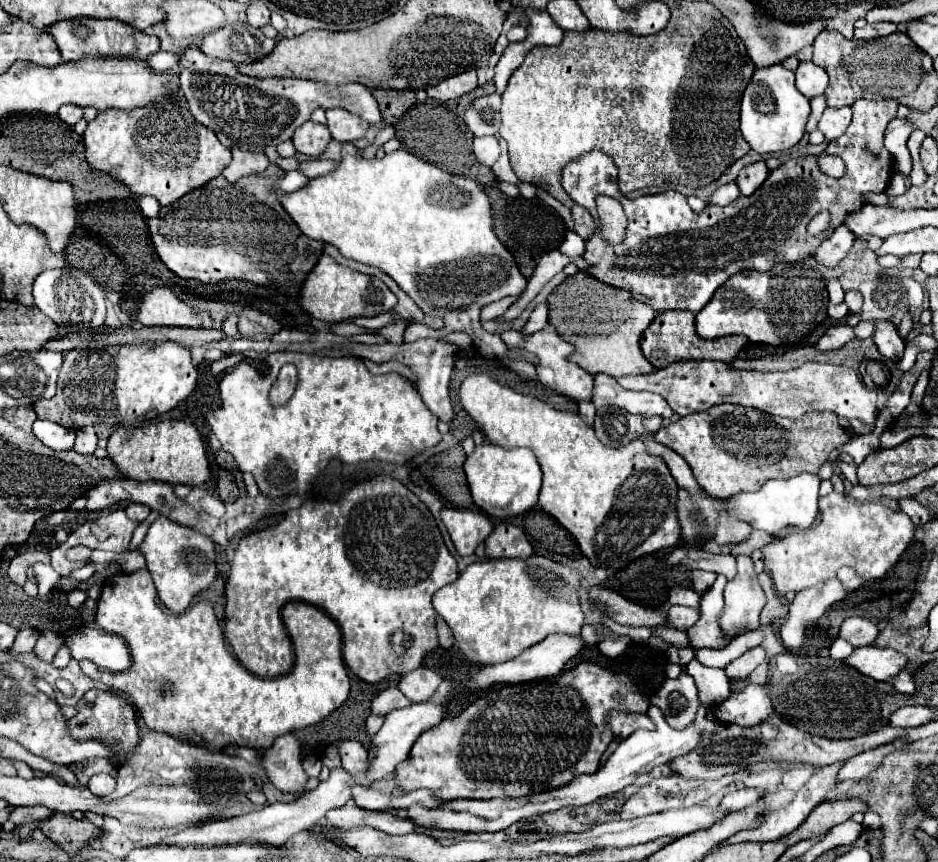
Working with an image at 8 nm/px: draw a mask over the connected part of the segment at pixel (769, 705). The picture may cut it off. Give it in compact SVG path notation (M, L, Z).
M748 683L740 693L732 693L724 703L714 705L712 711L722 723L754 727L766 721L776 709L768 685Z

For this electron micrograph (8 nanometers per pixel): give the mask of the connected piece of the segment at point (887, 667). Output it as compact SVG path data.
M870 645L854 649L846 663L876 681L888 681L908 665L908 657L894 649Z

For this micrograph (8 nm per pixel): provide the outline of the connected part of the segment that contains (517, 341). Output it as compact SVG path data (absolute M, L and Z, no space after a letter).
M546 325L542 331L536 331L532 335L524 335L522 331L504 331L500 337L510 349L522 349L522 351L528 351L538 357L538 363L534 367L538 373L538 381L544 387L550 387L556 393L568 395L572 399L590 399L592 397L594 377L588 371L584 371L580 365L576 365L568 359L574 353L574 345L564 341L564 337L552 325Z

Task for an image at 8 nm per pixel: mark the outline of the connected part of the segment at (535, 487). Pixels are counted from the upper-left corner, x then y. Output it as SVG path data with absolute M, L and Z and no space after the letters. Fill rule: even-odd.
M484 443L476 447L472 455L468 455L464 471L476 507L480 507L492 519L510 519L524 515L538 503L538 493L542 487L542 469L528 449L504 449Z

